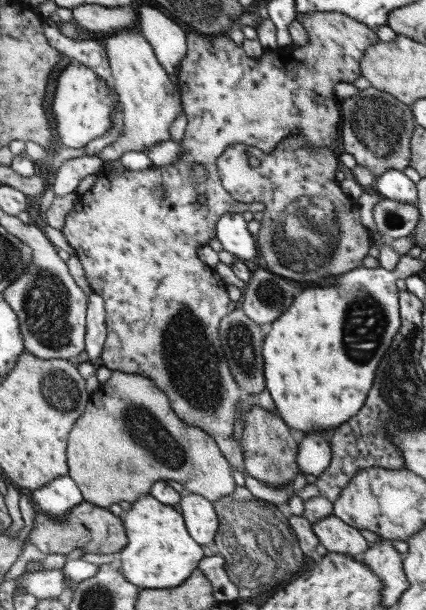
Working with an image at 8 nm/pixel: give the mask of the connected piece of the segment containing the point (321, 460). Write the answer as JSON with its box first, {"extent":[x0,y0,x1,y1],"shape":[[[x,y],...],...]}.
{"extent":[298,432,330,478],"shape":[[[314,432],[314,434],[300,434],[298,436],[298,470],[300,474],[310,474],[318,478],[330,460],[330,434],[328,432]]]}

